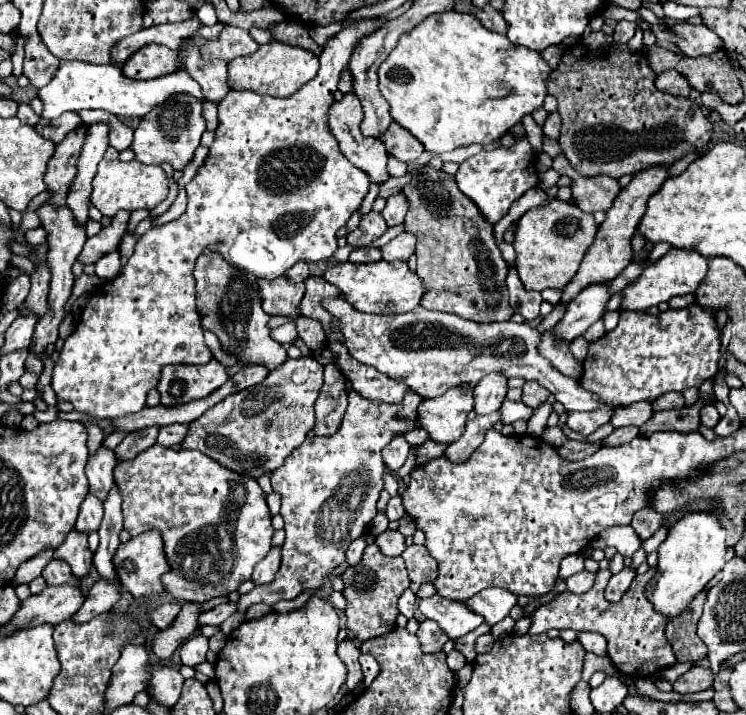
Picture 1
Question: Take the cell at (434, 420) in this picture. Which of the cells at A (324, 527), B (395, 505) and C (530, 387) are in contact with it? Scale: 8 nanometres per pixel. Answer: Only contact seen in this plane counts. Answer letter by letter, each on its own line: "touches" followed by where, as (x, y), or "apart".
A: touches (416, 411)
B: apart
C: apart

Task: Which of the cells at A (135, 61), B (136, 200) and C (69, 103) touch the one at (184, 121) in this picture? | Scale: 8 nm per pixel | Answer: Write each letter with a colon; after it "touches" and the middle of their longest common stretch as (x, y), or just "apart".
A: apart
B: touches (146, 163)
C: touches (171, 96)

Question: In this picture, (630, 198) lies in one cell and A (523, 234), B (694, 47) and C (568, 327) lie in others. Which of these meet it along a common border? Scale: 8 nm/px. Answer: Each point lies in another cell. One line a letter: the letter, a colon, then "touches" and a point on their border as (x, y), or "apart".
A: touches (582, 257)
B: apart
C: touches (586, 285)

